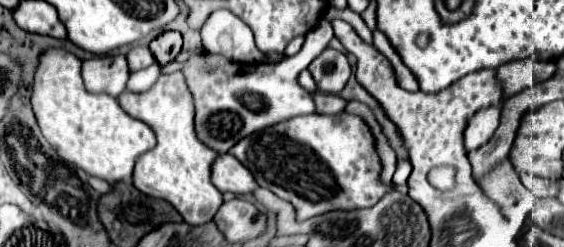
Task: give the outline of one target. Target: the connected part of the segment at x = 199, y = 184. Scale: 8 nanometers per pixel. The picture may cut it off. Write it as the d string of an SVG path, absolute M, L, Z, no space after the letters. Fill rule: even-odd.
M182 72L160 76L154 88L144 94L124 92L118 102L126 114L146 122L158 138L158 146L138 158L134 186L148 196L170 202L192 226L210 222L224 202L222 192L210 180L212 164L220 154L206 148L204 142L198 142L198 136L194 134L194 100L190 98Z

